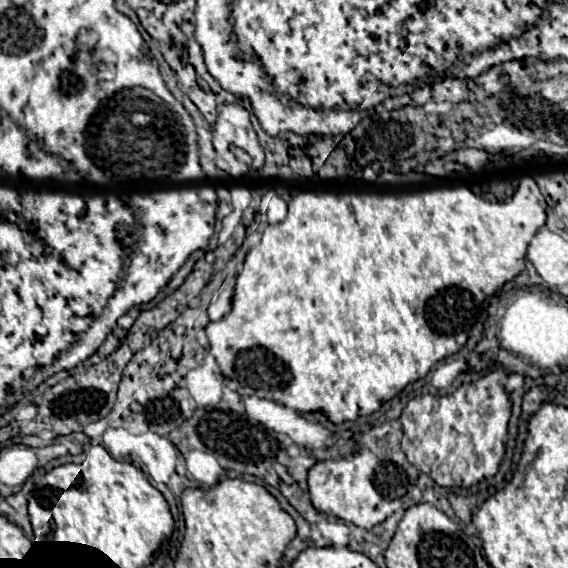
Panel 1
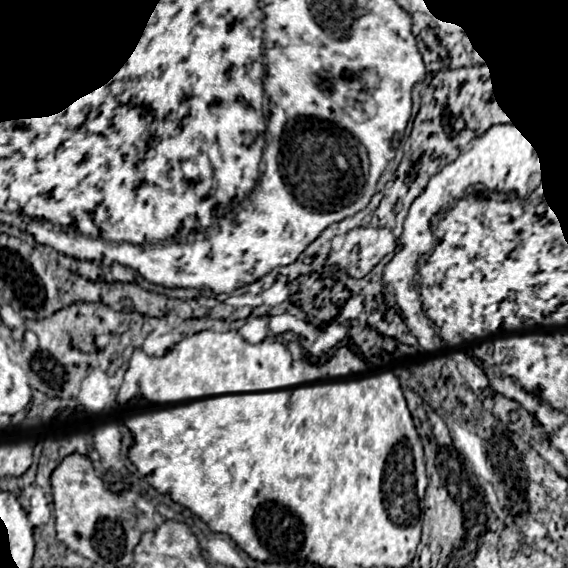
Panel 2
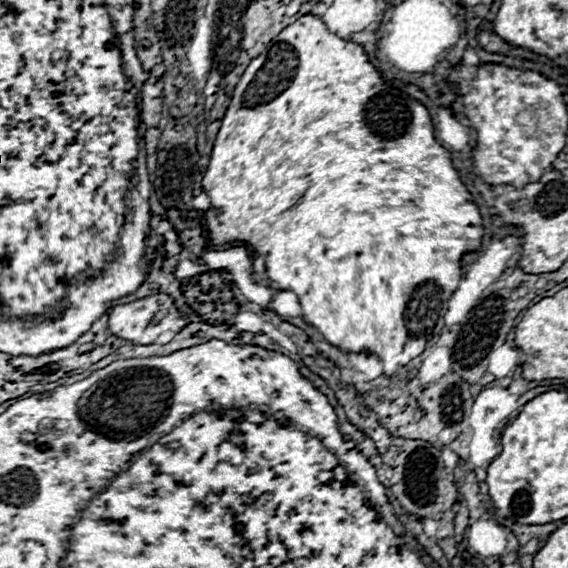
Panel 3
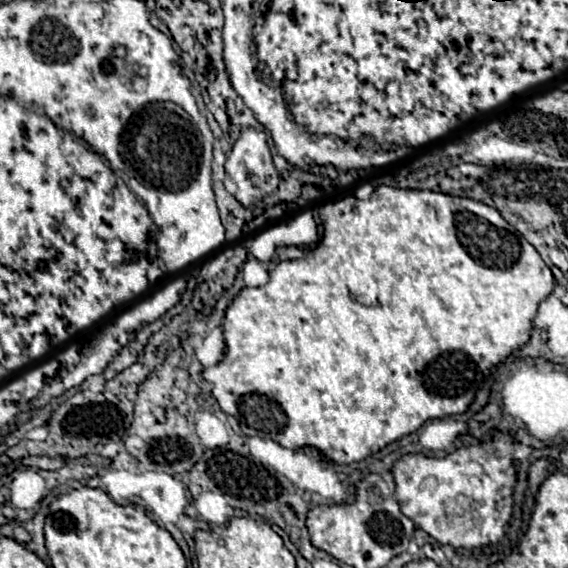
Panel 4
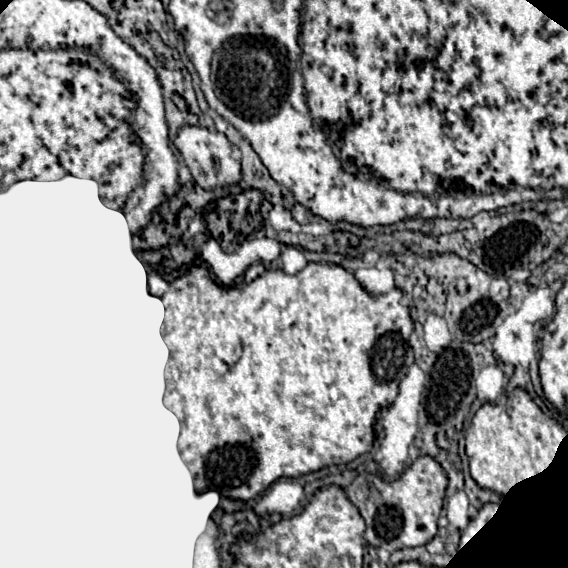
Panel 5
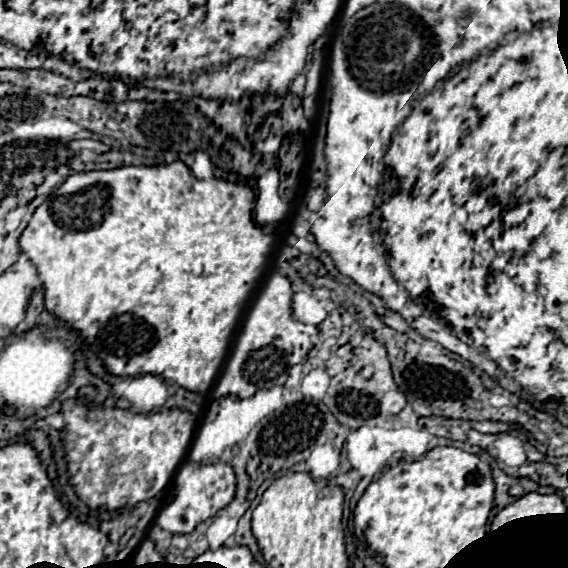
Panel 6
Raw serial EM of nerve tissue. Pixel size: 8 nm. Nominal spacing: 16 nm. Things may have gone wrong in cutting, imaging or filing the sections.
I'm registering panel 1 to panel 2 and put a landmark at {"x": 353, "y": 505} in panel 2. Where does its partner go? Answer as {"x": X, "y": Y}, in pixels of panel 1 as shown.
{"x": 470, "y": 229}

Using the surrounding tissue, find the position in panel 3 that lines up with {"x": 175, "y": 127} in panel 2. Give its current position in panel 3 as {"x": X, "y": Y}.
{"x": 226, "y": 493}

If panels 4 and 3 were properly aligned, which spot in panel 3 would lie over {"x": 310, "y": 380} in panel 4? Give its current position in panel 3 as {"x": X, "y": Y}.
{"x": 388, "y": 244}

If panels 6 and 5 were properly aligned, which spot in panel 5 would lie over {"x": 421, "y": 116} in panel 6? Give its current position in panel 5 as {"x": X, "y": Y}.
{"x": 311, "y": 71}

